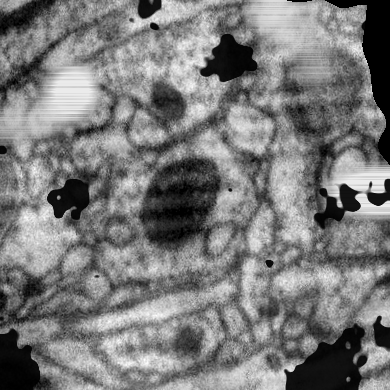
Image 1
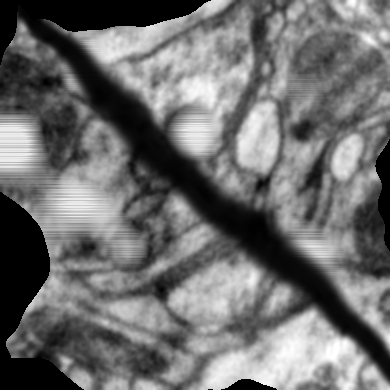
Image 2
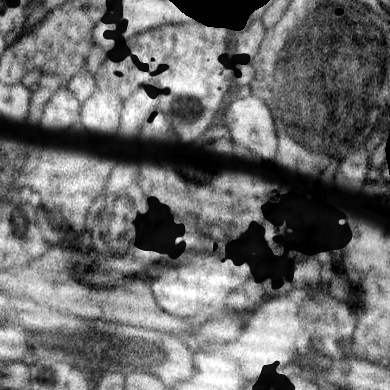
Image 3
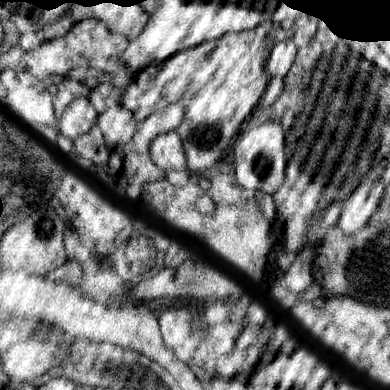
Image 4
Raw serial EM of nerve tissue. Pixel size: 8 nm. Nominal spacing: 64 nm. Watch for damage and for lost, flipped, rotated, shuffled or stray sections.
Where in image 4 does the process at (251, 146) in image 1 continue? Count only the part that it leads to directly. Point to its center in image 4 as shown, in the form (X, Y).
(260, 155)

